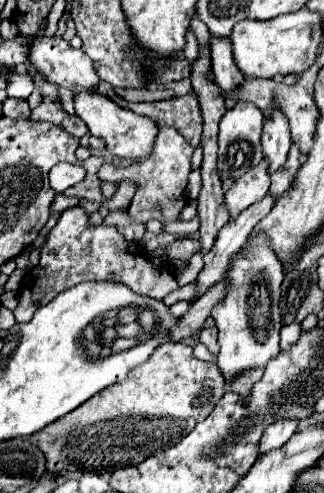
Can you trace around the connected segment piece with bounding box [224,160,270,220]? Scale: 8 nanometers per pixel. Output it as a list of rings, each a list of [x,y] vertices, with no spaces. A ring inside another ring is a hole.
[[[262,160],[250,172],[240,176],[240,180],[236,180],[224,194],[224,202],[230,210],[230,218],[234,220],[242,210],[262,200],[268,188],[270,188],[270,174],[266,172],[266,160]]]

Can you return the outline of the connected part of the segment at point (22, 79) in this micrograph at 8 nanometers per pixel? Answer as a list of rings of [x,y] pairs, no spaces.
[[[12,72],[10,74],[10,84],[8,84],[8,96],[12,98],[22,98],[22,100],[28,100],[28,96],[32,94],[34,86],[32,86],[32,80],[26,76],[26,74],[16,74]]]

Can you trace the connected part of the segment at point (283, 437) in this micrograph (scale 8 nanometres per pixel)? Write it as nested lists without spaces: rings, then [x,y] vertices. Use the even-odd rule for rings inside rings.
[[[276,420],[274,424],[270,424],[266,430],[264,430],[264,436],[260,440],[260,450],[258,454],[266,454],[270,450],[276,450],[276,448],[282,448],[290,436],[296,432],[296,426],[298,422],[296,420]]]

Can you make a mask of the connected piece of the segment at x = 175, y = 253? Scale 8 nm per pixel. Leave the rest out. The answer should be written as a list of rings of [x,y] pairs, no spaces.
[[[176,240],[166,248],[166,254],[170,260],[182,260],[182,262],[188,262],[190,256],[196,252],[200,252],[198,240]]]

